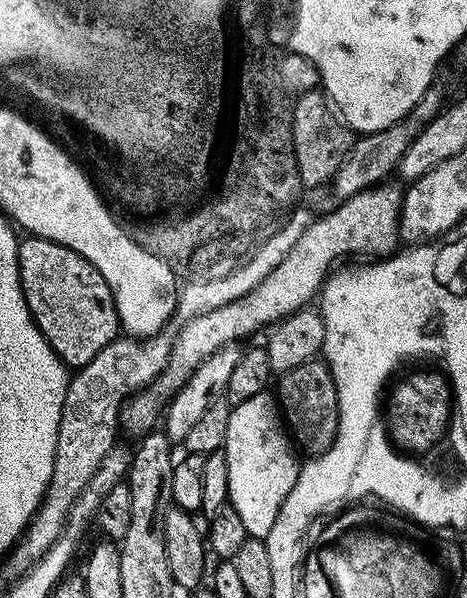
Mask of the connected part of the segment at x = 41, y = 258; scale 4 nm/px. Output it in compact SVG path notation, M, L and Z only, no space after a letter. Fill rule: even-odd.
M28 235L19 240L19 281L35 324L68 369L83 368L120 335L111 287L81 254L52 240Z

